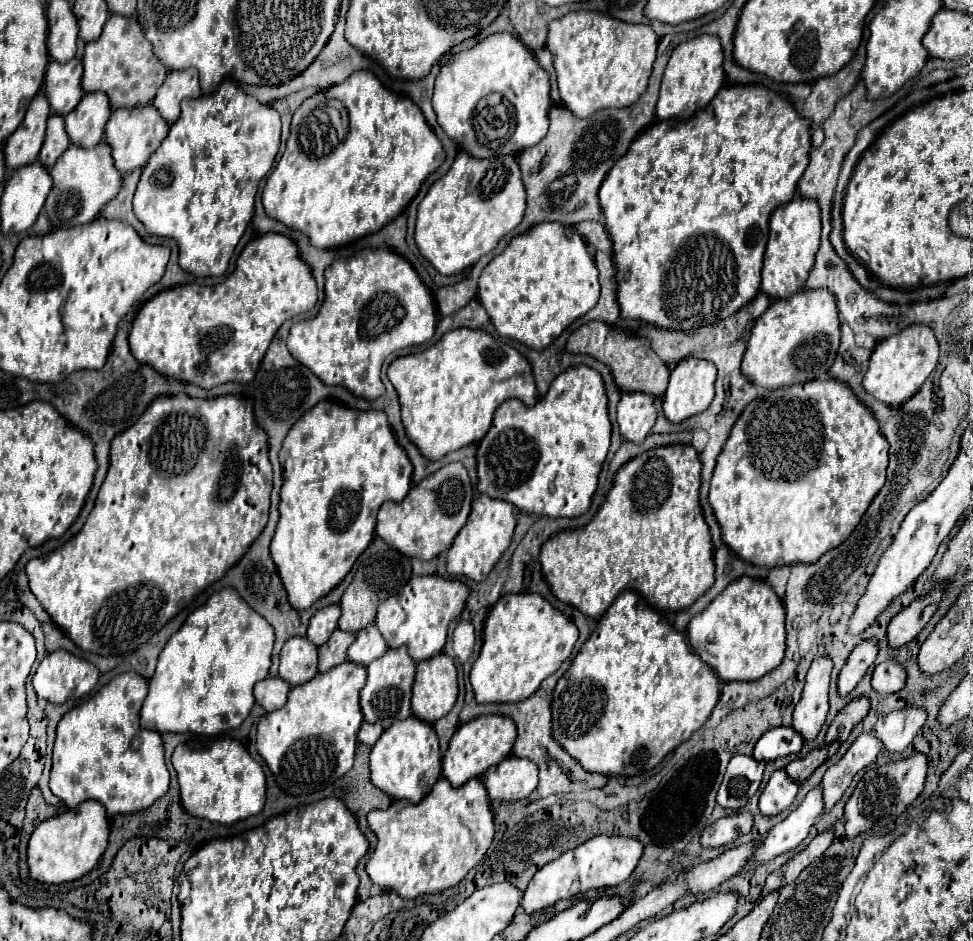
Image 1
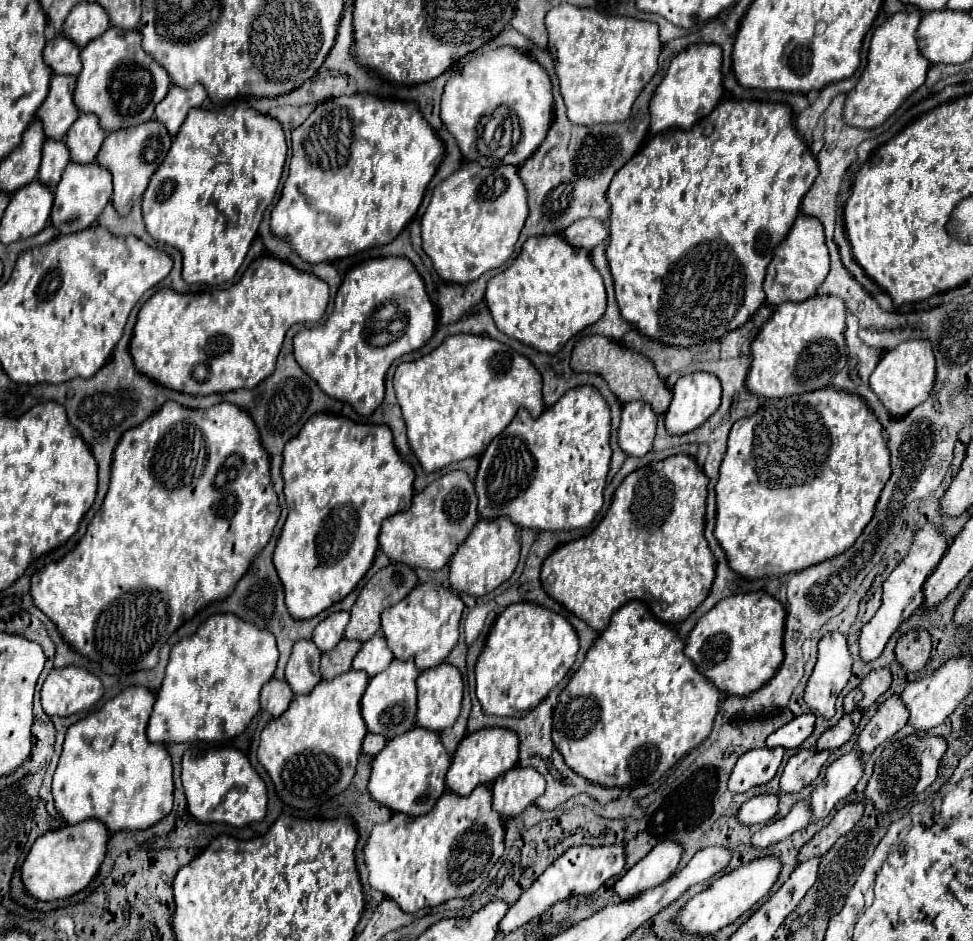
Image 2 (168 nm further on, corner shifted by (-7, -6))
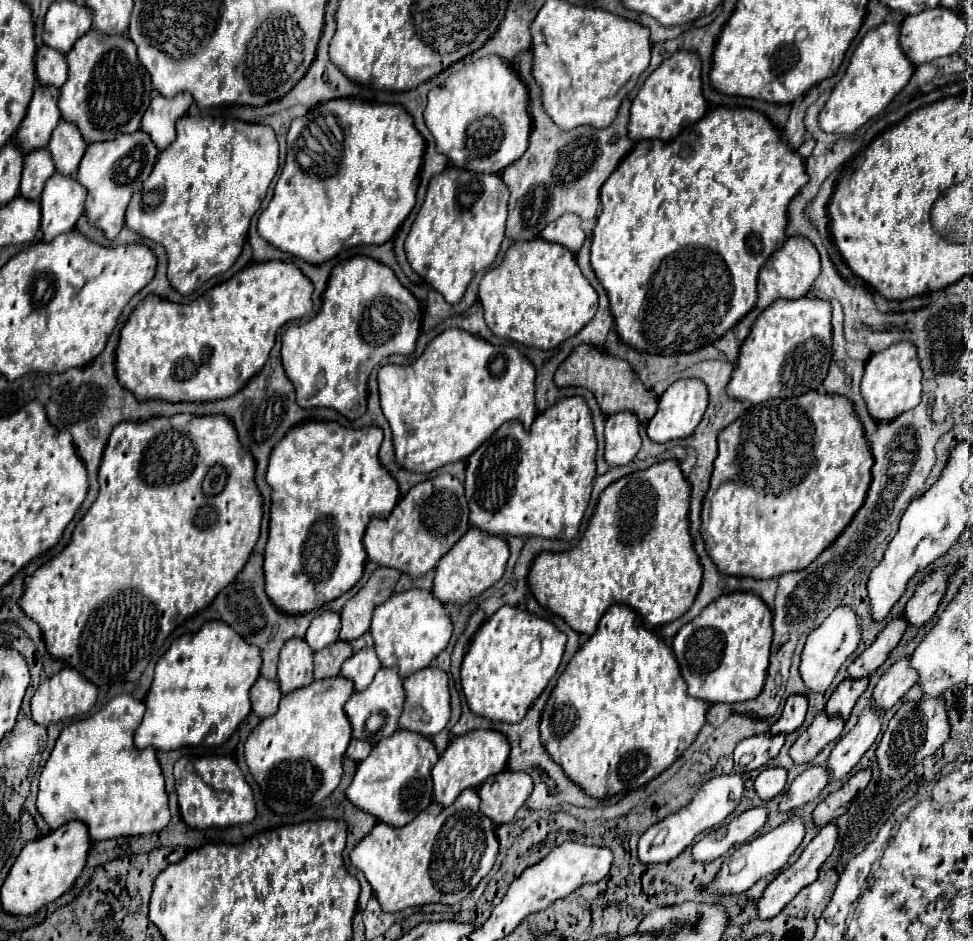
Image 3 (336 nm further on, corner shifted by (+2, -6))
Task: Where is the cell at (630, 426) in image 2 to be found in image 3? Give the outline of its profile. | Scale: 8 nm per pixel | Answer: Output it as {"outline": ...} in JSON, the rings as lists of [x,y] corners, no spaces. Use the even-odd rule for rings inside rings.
{"outline":[[[633,412],[607,416],[605,422],[605,462],[609,466],[629,464],[641,448],[639,420]]]}

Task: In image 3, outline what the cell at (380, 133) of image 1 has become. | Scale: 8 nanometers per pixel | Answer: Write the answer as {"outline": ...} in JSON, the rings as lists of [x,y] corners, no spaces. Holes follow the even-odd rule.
{"outline":[[[335,98],[335,100],[329,100],[325,104],[319,104],[307,116],[295,118],[291,122],[291,128],[287,132],[287,160],[285,160],[283,172],[277,180],[273,198],[271,198],[269,206],[259,216],[259,234],[269,244],[279,248],[281,252],[289,252],[289,254],[293,254],[309,264],[323,264],[323,262],[331,260],[333,256],[337,256],[341,250],[347,250],[353,246],[385,244],[387,240],[391,240],[395,236],[395,232],[401,228],[403,220],[409,216],[409,212],[413,210],[413,206],[417,202],[419,168],[423,162],[423,154],[425,154],[425,142],[423,142],[419,130],[413,126],[411,114],[399,104],[369,104],[369,102],[363,102],[359,98]]]}

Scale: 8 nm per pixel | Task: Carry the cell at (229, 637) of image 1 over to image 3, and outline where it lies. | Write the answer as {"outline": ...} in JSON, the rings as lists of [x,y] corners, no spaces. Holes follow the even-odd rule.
{"outline":[[[207,622],[195,634],[179,636],[171,648],[155,664],[155,678],[151,690],[145,698],[145,716],[135,730],[135,746],[139,750],[151,746],[155,750],[179,750],[183,746],[219,746],[229,740],[237,726],[251,712],[249,688],[259,678],[261,652],[259,648],[247,644],[237,632],[233,632],[225,622]]]}

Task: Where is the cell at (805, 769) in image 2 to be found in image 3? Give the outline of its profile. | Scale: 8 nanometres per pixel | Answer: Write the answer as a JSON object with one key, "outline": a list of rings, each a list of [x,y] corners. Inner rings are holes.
{"outline":[[[821,710],[815,716],[813,724],[791,746],[791,758],[795,764],[811,762],[829,742],[839,738],[843,724],[845,722],[841,716],[829,716],[825,710]]]}

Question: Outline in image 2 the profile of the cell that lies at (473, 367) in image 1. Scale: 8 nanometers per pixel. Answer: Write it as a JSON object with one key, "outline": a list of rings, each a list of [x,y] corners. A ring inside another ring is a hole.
{"outline":[[[472,334],[448,336],[430,354],[400,364],[394,374],[394,390],[398,404],[402,408],[404,422],[408,426],[408,442],[426,472],[440,470],[468,456],[480,456],[486,450],[486,446],[510,424],[518,408],[526,406],[526,410],[534,418],[538,418],[544,410],[542,376],[538,374],[534,364],[526,356],[512,350],[510,346],[492,340],[488,336],[472,336]]]}

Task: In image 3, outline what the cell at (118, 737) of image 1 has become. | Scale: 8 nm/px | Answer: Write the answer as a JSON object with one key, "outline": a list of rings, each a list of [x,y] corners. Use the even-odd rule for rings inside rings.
{"outline":[[[119,694],[93,716],[77,720],[61,732],[47,764],[43,766],[37,790],[37,810],[43,816],[43,820],[51,826],[51,830],[57,830],[59,826],[67,824],[67,820],[81,820],[87,824],[91,840],[97,842],[119,836],[147,836],[153,832],[161,832],[169,824],[171,814],[167,806],[165,780],[155,750],[137,750],[133,744],[133,734],[143,714],[143,702],[135,700],[131,694]]]}

